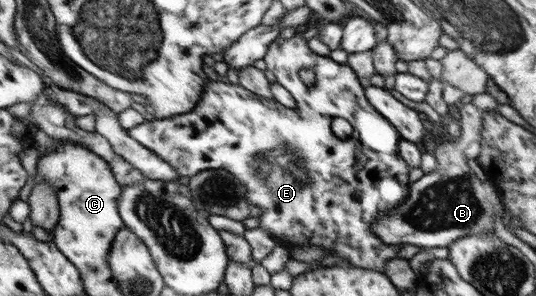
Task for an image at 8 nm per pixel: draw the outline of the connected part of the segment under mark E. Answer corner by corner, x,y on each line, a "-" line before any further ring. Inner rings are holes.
304,28
297,29
296,33
289,40
283,40
279,36
270,43
268,49
266,49
265,58
262,58
264,64
266,64
266,70
270,71
272,75
277,80
277,84
282,86
286,91
288,91
296,106
294,109
286,108
272,100
266,100
260,95
254,94
252,91
245,90
244,87
238,84
223,84
222,82
213,82
208,80
206,84
205,94
203,94
202,101
198,103
194,111
178,115
176,117
171,117
170,119
159,120
155,118
149,122
138,125
136,128
131,128
127,130
129,135
136,139
141,145
154,151
160,158
169,162
174,168
177,168
178,175
180,175
180,180
185,180
188,176
196,176
204,170
225,170
231,176
234,176
240,184
246,188
245,197
248,199
250,204
254,204
261,209
258,218
258,228
261,228
264,232
267,232
272,236
279,244
283,246
296,245
296,246
322,246
325,248
325,253
334,253
341,256
346,260
349,266
355,266
356,268
362,268
366,270
374,270
376,272
383,273
386,269
387,260
391,258
396,258
396,250
398,250
398,245
386,245
384,244
371,229
371,224
377,220
378,216
383,216
387,214
389,210
397,208
403,200
407,197
408,190
408,166
404,164
404,159
399,155
398,152
398,141
401,139
401,135
397,133
388,120
382,118
381,114
374,110
373,106
370,106
368,98
364,94
364,84
358,81
358,78
354,75
354,72
345,64
336,64
334,61
330,60
328,57
317,56
314,52
308,49
307,42
303,39
301,35
304,32
-
302,69
308,69
312,74
314,74
314,82
310,86
304,86
304,84
298,78
298,71
-
338,118
342,118
352,127
352,134
338,134
338,130
334,130
334,122
338,122
-
356,150
360,150
368,162
362,166
362,170
354,172
354,154

